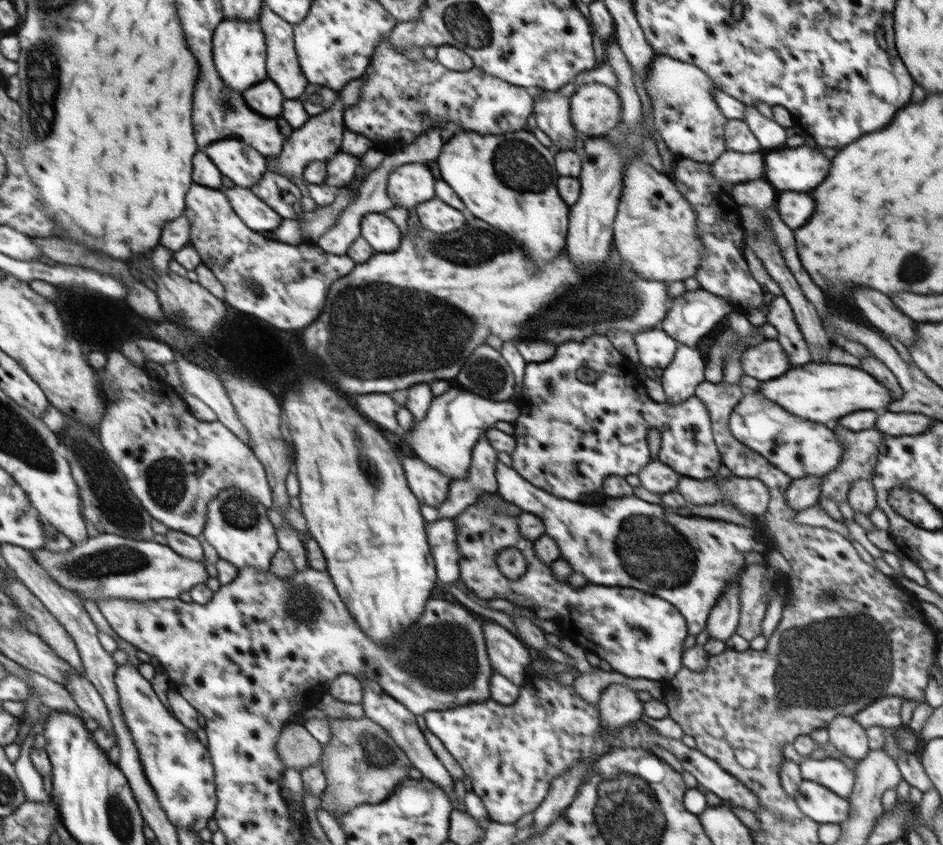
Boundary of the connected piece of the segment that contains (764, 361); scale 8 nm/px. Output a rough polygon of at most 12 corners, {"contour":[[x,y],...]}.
{"contour":[[778,340],[742,354],[744,374],[762,382],[788,372]]}

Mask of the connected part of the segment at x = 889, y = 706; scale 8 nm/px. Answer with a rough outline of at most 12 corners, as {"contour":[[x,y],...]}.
{"contour":[[883,697],[852,717],[865,729],[900,727],[904,699]]}

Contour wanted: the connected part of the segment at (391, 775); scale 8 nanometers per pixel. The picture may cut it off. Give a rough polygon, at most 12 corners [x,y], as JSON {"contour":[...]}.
{"contour":[[326,716],[321,804],[386,800],[413,767],[372,719]]}

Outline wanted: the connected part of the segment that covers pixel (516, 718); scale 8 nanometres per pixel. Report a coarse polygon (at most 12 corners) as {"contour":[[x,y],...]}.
{"contour":[[530,671],[511,705],[423,714],[491,821],[613,748],[667,750],[725,803],[757,796],[669,716],[605,734],[598,704]]}

